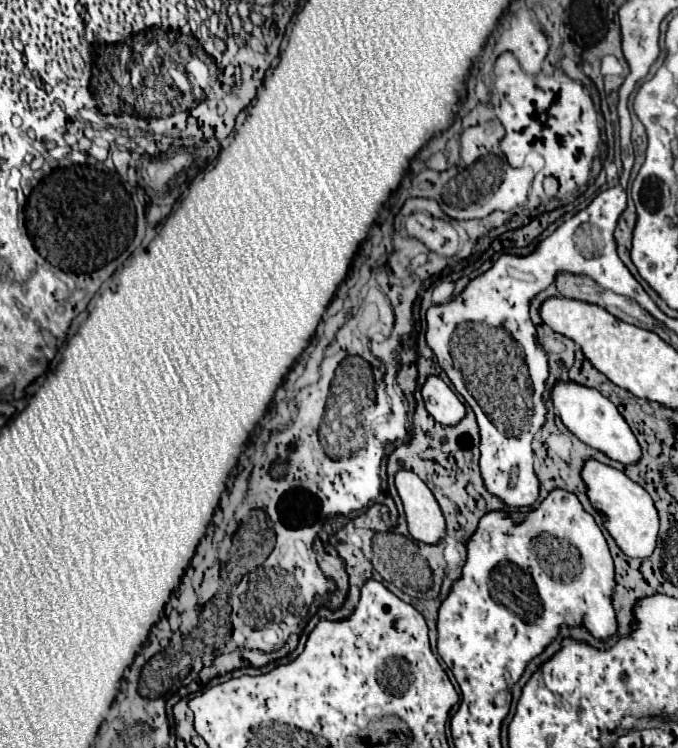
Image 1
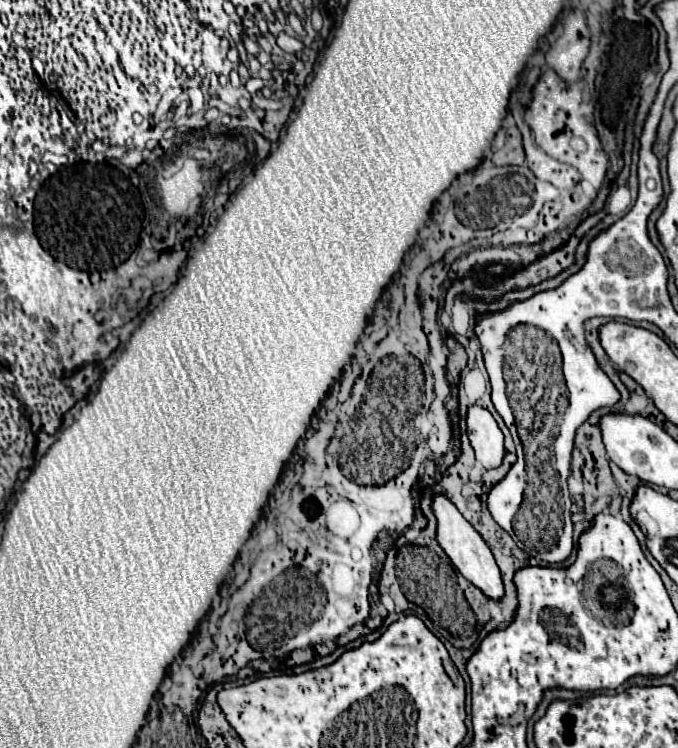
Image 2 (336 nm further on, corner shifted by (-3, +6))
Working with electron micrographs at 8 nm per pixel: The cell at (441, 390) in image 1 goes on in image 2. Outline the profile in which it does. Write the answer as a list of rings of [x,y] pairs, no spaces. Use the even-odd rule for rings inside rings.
[[[470,406],[466,424],[468,424],[468,438],[472,442],[478,462],[486,470],[498,468],[504,460],[506,450],[504,450],[504,434],[498,428],[494,416],[482,406]]]

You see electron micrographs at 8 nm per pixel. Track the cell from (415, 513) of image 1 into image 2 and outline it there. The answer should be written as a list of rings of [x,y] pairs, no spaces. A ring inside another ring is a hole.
[[[446,496],[434,498],[432,508],[438,518],[438,536],[436,536],[438,544],[444,548],[444,552],[448,554],[452,564],[458,568],[458,572],[466,580],[470,580],[476,588],[480,588],[492,602],[498,602],[504,596],[504,584],[502,584],[500,568],[490,552],[488,544],[484,542],[484,538],[474,530],[474,526],[458,512],[458,508]]]

